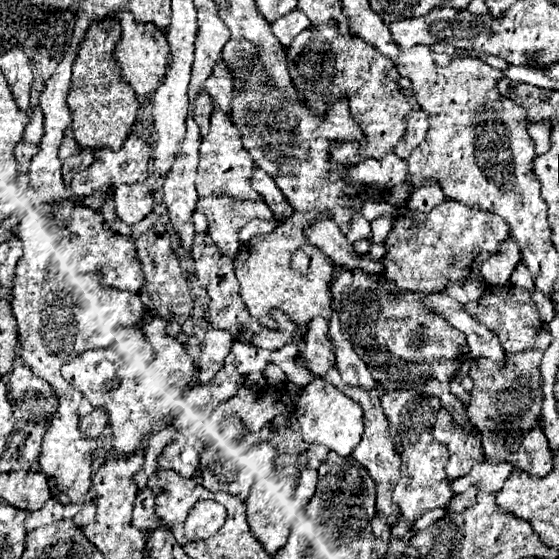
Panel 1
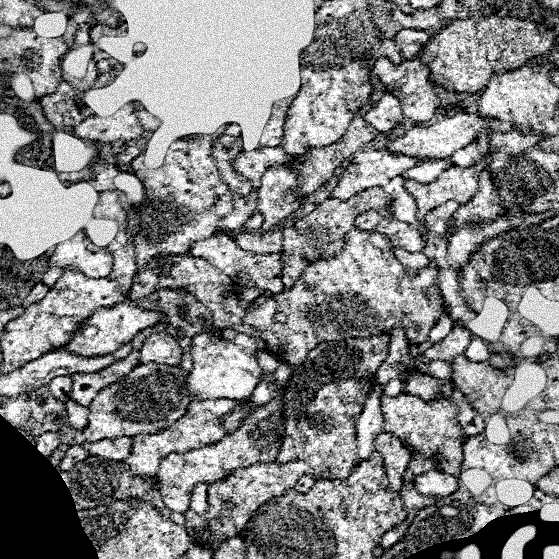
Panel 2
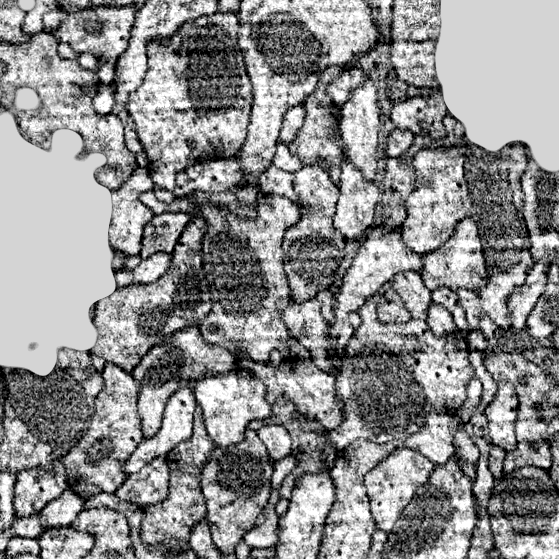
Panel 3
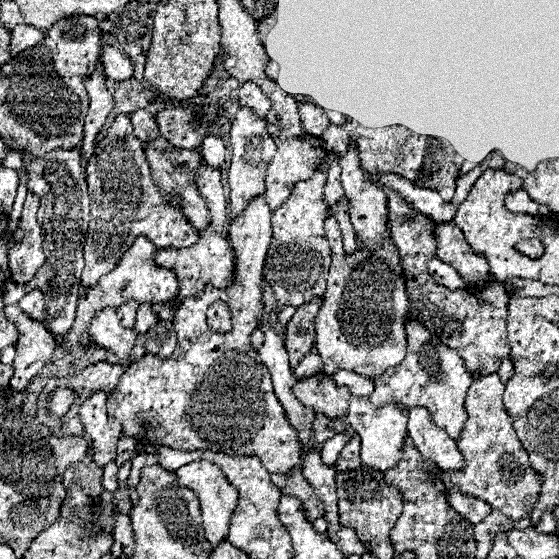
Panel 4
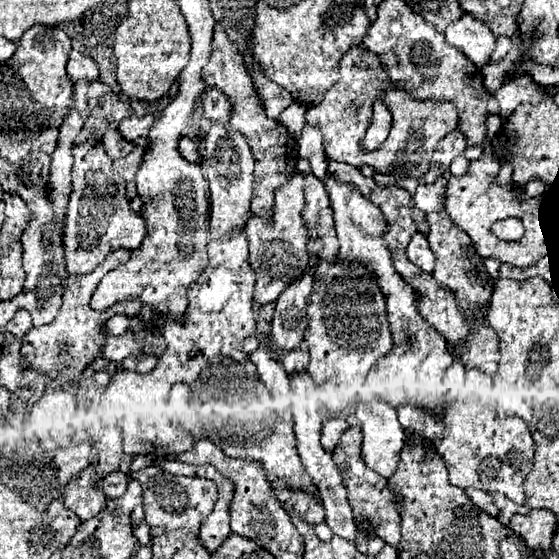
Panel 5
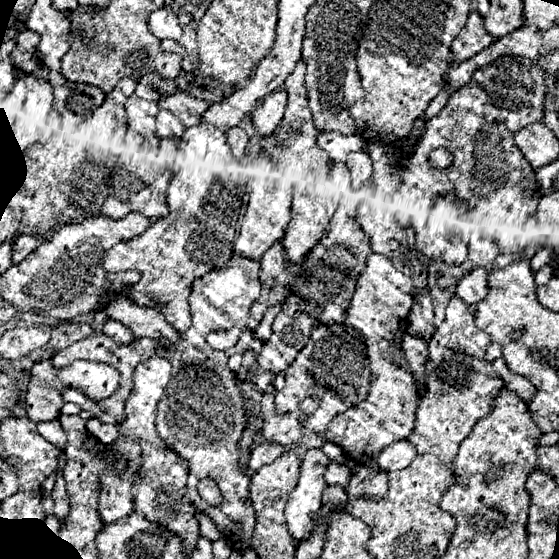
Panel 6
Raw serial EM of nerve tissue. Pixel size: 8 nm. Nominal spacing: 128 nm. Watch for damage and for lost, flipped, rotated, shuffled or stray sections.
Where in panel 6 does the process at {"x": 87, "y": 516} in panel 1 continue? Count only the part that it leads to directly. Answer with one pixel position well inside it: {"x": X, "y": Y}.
{"x": 53, "y": 433}

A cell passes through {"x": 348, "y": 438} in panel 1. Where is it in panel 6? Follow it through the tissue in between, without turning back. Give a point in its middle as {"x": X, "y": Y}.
{"x": 304, "y": 503}

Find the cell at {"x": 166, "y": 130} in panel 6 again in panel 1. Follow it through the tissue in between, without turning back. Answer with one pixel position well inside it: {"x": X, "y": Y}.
{"x": 70, "y": 147}

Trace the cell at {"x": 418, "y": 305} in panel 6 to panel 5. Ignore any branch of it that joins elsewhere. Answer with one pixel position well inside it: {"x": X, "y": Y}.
{"x": 418, "y": 251}

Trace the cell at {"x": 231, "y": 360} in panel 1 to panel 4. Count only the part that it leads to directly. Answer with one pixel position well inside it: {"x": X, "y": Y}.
{"x": 301, "y": 335}

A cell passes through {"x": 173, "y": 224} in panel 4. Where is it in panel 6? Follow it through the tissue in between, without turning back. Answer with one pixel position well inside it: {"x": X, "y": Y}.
{"x": 141, "y": 179}

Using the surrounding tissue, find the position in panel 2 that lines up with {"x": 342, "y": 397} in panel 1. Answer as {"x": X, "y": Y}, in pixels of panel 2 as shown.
{"x": 253, "y": 370}

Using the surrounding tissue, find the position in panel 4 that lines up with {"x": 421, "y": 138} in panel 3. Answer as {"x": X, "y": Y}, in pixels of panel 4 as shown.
{"x": 188, "y": 147}

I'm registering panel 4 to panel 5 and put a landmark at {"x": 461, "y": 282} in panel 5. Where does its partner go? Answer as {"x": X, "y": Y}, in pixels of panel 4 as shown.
{"x": 478, "y": 298}

